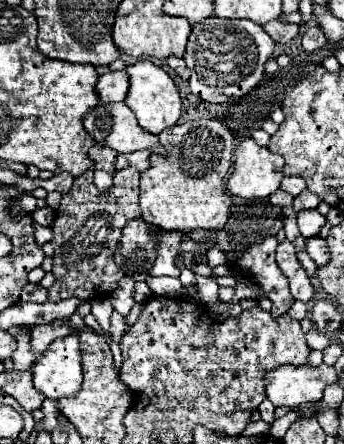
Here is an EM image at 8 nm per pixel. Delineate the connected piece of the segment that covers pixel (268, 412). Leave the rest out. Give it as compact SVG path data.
M268 398L262 400L262 404L258 406L258 412L262 414L262 420L264 420L264 422L274 424L274 404L272 404Z

